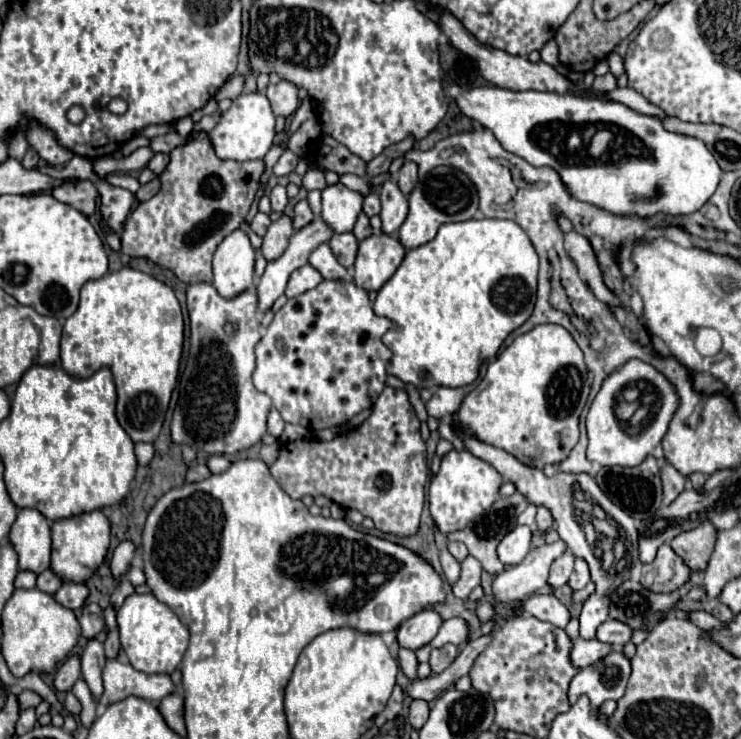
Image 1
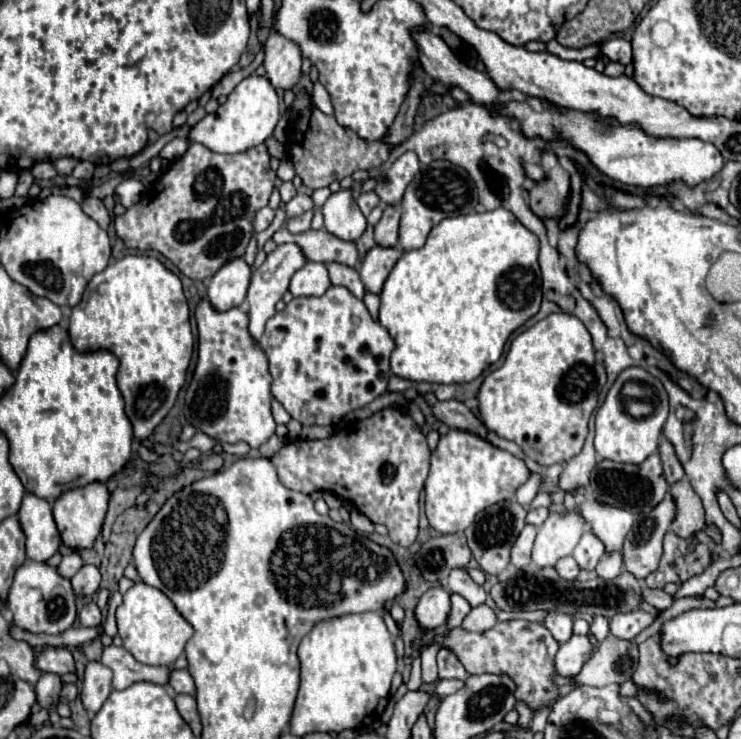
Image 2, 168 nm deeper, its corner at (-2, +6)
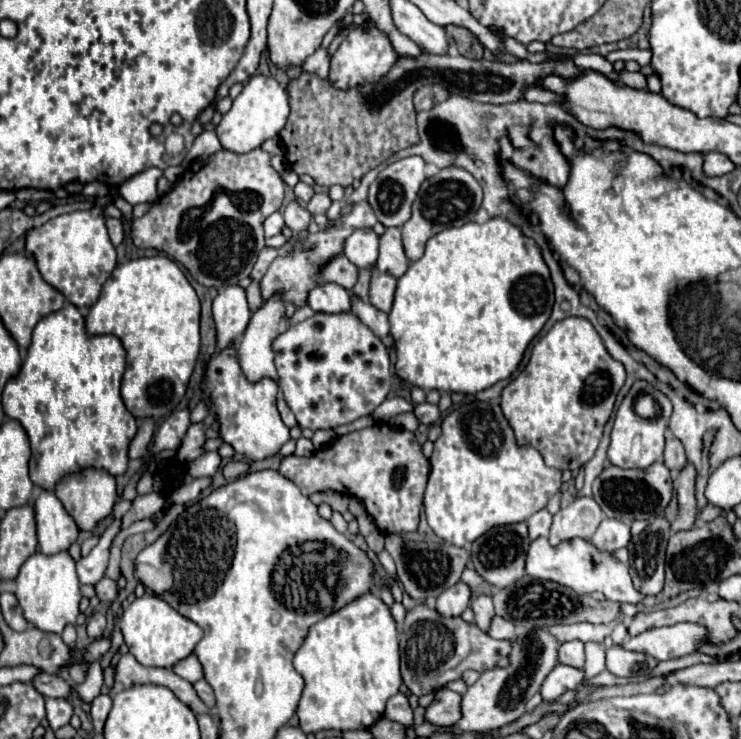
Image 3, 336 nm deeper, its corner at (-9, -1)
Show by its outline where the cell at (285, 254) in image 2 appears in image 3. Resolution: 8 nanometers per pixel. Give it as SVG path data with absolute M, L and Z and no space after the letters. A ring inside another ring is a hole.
M274 292L270 298L262 302L262 306L252 314L248 328L242 334L242 342L238 344L238 360L242 366L242 372L250 382L256 382L260 378L272 378L278 380L276 376L276 366L274 366L274 352L272 352L272 340L288 328L288 322L284 318L284 298L282 292Z

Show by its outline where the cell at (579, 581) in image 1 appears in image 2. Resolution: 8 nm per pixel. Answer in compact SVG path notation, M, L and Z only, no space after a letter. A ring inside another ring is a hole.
M585 531L573 551L573 559L579 563L581 569L595 569L603 553L605 553L605 545L601 543L601 539L591 531Z

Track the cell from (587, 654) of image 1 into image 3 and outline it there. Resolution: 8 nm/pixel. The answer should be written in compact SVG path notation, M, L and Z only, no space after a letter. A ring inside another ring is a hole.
M556 664L554 670L546 676L540 694L544 702L550 702L550 700L560 698L566 690L578 688L582 680L584 680L584 670L568 666L568 664Z

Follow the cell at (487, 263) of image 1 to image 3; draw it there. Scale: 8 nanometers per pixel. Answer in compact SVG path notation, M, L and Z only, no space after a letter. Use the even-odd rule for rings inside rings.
M490 218L484 224L468 222L468 224L458 226L458 228L446 228L446 230L438 232L436 236L432 236L428 240L424 256L420 260L416 260L416 262L410 262L408 270L398 278L398 286L396 286L396 294L394 294L394 306L392 306L390 314L388 314L390 332L394 336L396 354L398 354L398 360L396 360L396 376L402 382L408 382L410 386L418 386L422 390L444 390L444 392L476 394L476 392L480 392L484 388L490 388L498 380L510 378L512 372L518 368L526 346L544 328L546 320L550 318L552 304L554 304L554 288L552 288L550 272L548 272L548 266L546 266L546 262L542 258L540 248L536 246L536 242L532 238L528 238L508 218Z

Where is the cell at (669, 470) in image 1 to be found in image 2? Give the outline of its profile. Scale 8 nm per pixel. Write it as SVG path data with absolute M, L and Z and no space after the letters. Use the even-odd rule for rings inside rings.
M661 437L661 441L659 441L659 455L661 455L661 461L663 461L663 473L665 473L667 483L673 485L675 481L681 481L685 477L685 471L683 471L681 463L675 455L673 445L665 437Z

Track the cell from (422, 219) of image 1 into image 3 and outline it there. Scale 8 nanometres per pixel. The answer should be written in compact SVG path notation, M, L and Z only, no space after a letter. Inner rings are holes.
M456 166L440 170L434 178L428 178L418 192L418 198L412 208L412 218L402 228L402 242L408 260L420 260L424 256L426 242L444 228L450 226L462 226L474 218L478 208L482 206L482 188L476 182L476 178Z

